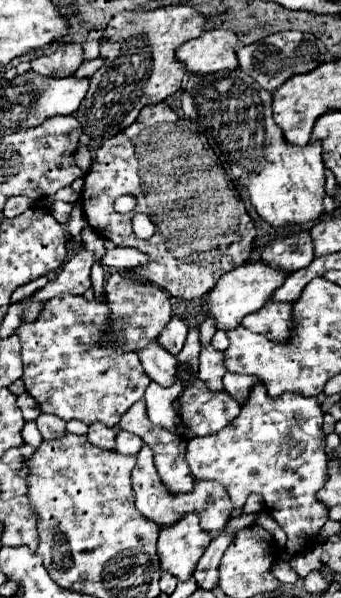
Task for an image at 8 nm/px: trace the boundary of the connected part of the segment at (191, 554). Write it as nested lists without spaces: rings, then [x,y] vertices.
[[[198,513],[184,515],[178,523],[170,527],[160,527],[158,537],[158,557],[162,571],[172,573],[178,581],[192,577],[198,559],[210,543],[210,535],[202,531],[198,523]]]

